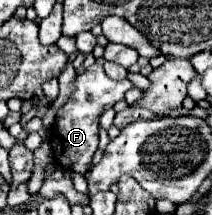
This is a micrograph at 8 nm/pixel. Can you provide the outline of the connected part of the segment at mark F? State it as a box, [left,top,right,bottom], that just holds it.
[49,64,133,174]

